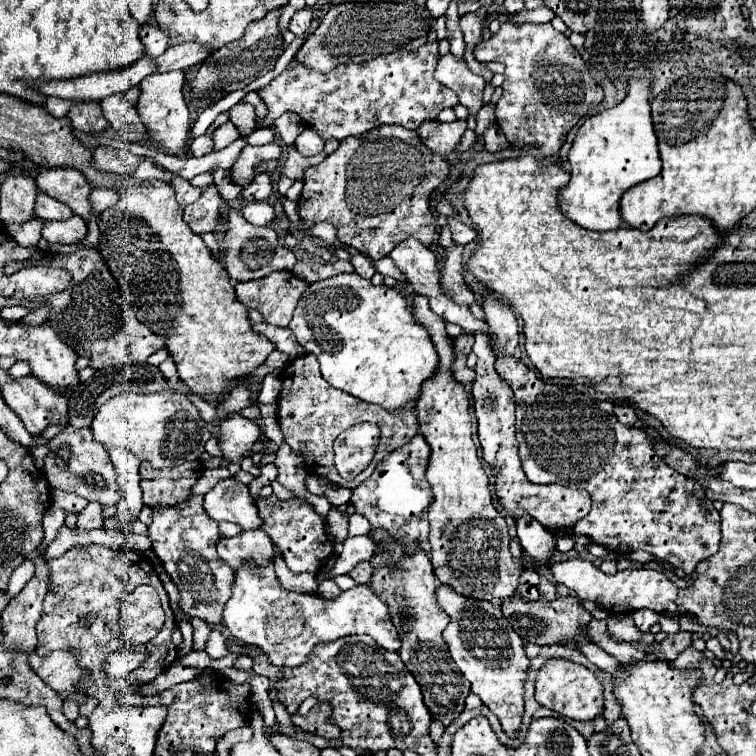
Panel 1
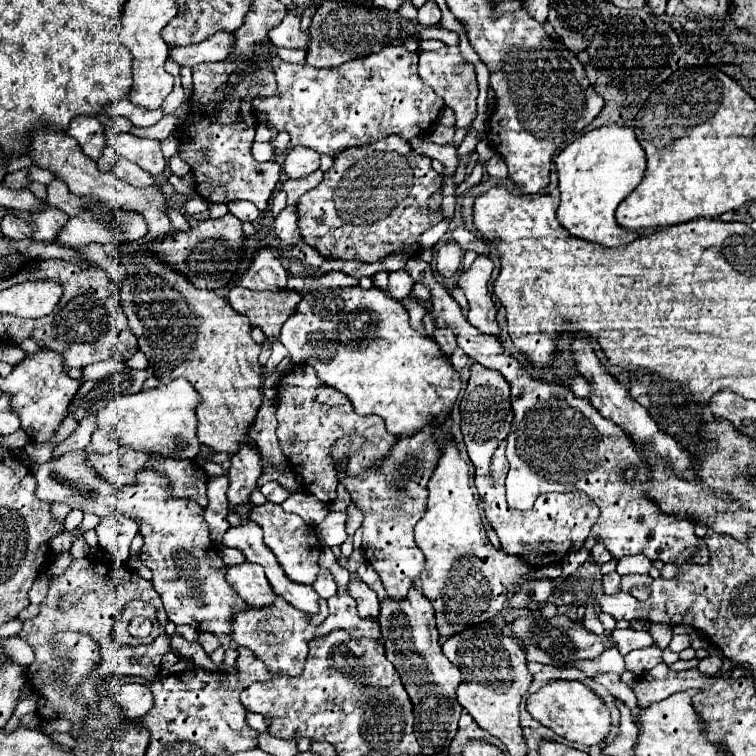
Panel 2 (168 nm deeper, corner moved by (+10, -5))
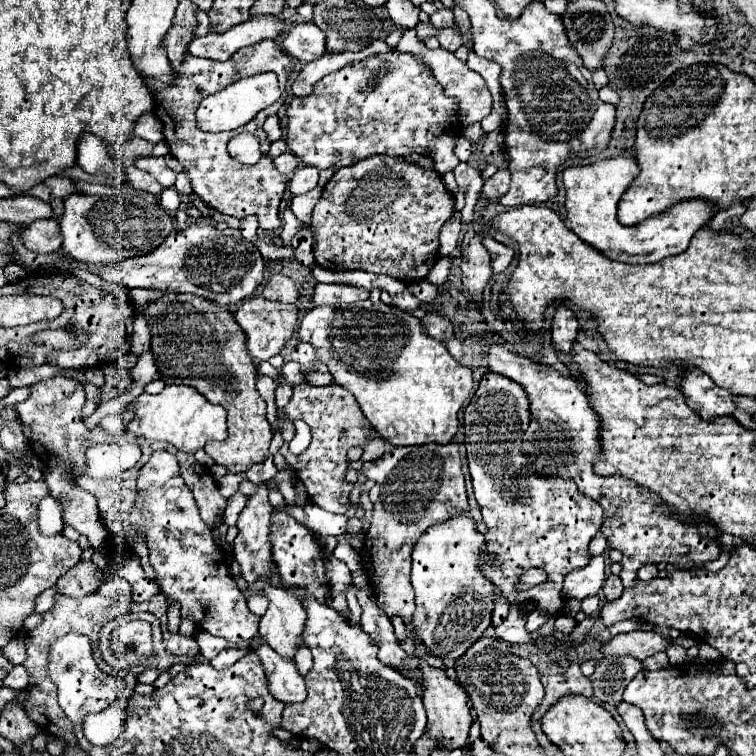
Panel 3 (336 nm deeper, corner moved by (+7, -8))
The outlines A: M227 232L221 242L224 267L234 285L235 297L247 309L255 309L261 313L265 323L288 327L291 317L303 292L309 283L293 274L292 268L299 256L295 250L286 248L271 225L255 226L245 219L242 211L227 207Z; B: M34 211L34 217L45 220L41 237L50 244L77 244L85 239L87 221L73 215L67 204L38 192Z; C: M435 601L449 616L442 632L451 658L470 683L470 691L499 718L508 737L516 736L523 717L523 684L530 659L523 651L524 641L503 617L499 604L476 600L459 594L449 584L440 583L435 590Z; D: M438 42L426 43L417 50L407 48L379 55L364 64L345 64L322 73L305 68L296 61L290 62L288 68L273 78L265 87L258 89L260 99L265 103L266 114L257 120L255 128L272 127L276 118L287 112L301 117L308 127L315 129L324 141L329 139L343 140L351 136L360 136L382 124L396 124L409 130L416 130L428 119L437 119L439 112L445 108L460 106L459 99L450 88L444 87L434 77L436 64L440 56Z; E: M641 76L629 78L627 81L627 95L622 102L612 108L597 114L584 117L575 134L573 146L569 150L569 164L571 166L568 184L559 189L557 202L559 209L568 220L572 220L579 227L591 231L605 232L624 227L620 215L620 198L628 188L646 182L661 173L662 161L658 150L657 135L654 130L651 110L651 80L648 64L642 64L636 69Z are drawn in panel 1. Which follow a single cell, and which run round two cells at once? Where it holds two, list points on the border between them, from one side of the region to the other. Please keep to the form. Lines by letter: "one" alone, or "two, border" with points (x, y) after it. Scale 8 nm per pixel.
A: two, border (291, 271), (275, 270), (263, 277), (237, 283)
B: two, border (73, 215), (66, 219), (45, 221)
C: one
D: one
E: one

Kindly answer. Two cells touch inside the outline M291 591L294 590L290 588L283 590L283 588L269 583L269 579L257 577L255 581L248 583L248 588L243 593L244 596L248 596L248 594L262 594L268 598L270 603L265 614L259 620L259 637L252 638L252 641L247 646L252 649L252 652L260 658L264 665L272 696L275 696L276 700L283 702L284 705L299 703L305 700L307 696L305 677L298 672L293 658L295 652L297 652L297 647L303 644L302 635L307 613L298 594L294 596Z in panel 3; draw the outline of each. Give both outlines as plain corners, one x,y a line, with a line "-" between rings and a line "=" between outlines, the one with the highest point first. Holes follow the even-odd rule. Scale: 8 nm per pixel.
257,577
255,581
248,583
248,588
244,590
243,595
248,594
264,595
268,598
268,609
265,614
260,618
258,625
259,637
268,642
276,652
286,657
294,657
297,652
297,647
303,644
303,630
307,619
305,608
301,603
298,594
294,596
290,588
283,590
283,588
276,587
269,583
269,579
=
261,637
252,638
247,644
260,658
268,676
269,689
276,700
284,705
299,703
307,696
305,677
298,672
293,657
286,657
276,652

